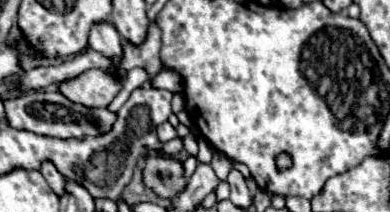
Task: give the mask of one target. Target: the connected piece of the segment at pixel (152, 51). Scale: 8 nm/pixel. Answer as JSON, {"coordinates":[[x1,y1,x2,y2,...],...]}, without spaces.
{"coordinates":[[150,25,148,35,142,45,132,45,130,41,122,39,122,55,120,55,120,67,122,69,132,69,132,67,142,67,150,75,156,75,162,71,162,63,158,61,158,49,160,49,160,33,156,25]]}

